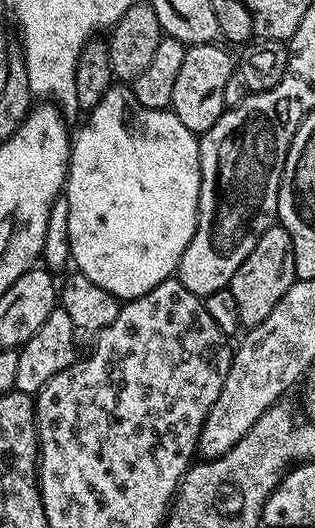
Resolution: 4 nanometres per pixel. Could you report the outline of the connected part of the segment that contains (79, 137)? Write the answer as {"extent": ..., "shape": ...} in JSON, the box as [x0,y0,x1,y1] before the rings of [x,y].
{"extent":[63,85,201,301],"shape":[[[129,85],[109,87],[103,101],[88,112],[86,119],[72,136],[69,173],[63,188],[69,196],[69,258],[76,270],[119,301],[138,299],[176,272],[195,233],[201,192],[201,144],[172,110],[156,111],[139,105]]]}

